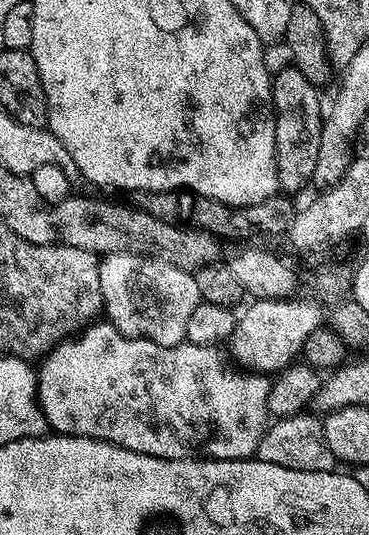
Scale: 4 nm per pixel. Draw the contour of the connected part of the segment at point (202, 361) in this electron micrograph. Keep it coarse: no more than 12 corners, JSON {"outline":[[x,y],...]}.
{"outline":[[105,319],[41,358],[55,434],[249,461],[269,376]]}

